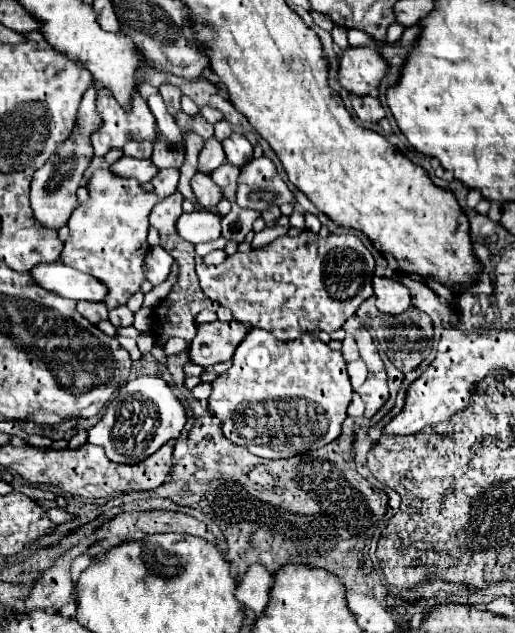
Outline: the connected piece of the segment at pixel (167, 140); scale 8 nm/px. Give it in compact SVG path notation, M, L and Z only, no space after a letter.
M155 93L147 99L155 119L157 119L157 129L159 129L159 137L153 143L153 155L151 161L163 169L163 167L181 167L185 161L185 145L181 139L181 129L175 123L175 117L167 113L165 103L161 101L161 95Z

